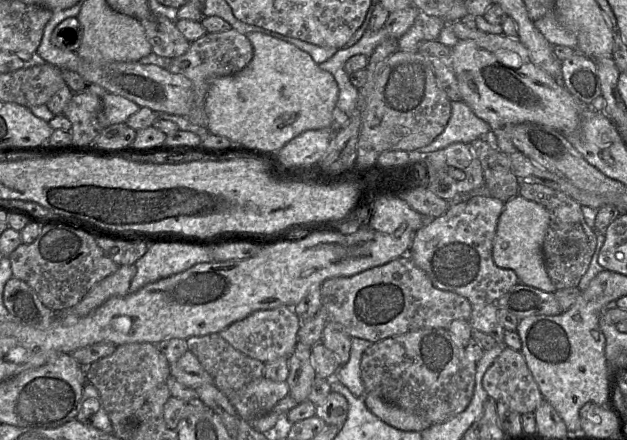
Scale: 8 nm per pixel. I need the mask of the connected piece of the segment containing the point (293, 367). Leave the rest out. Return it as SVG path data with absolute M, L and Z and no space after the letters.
M297 342L293 353L288 357L289 374L286 382L289 394L298 404L307 400L316 378L311 349L310 346Z

